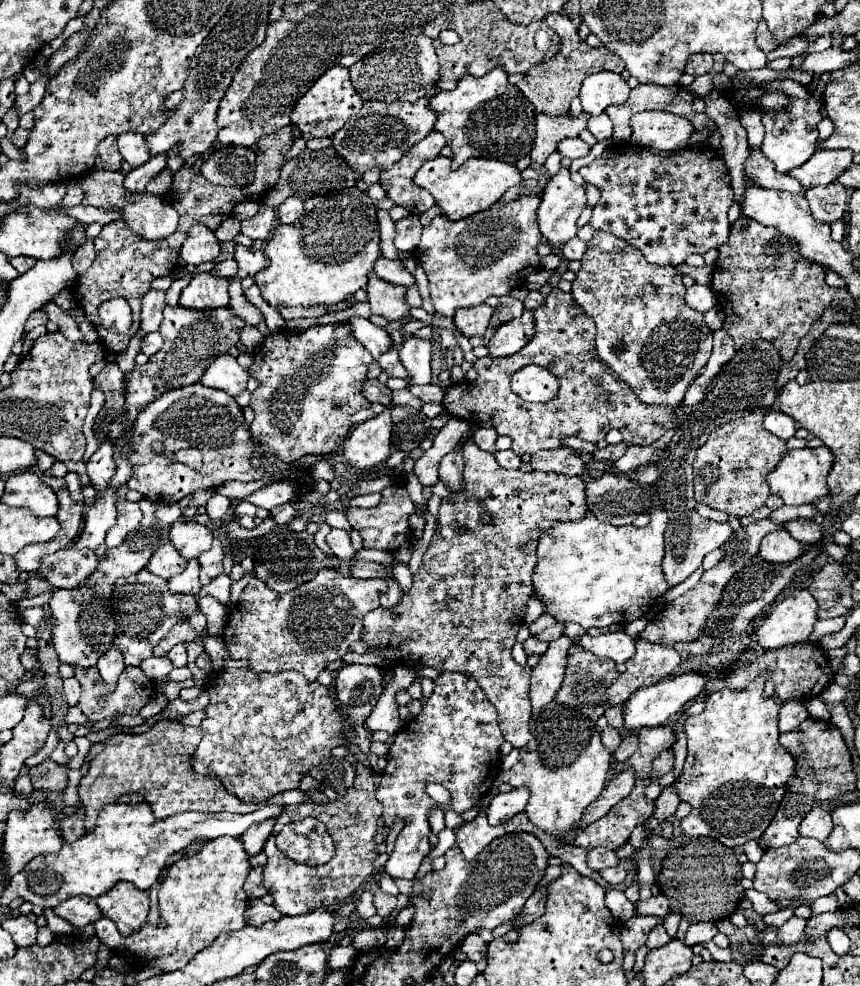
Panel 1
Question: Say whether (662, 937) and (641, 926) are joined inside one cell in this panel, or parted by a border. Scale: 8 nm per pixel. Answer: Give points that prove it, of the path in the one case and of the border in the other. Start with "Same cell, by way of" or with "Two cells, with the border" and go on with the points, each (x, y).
Two cells, with the border (646, 944), (650, 931), (652, 931), (652, 929), (654, 929), (656, 925), (662, 924)

